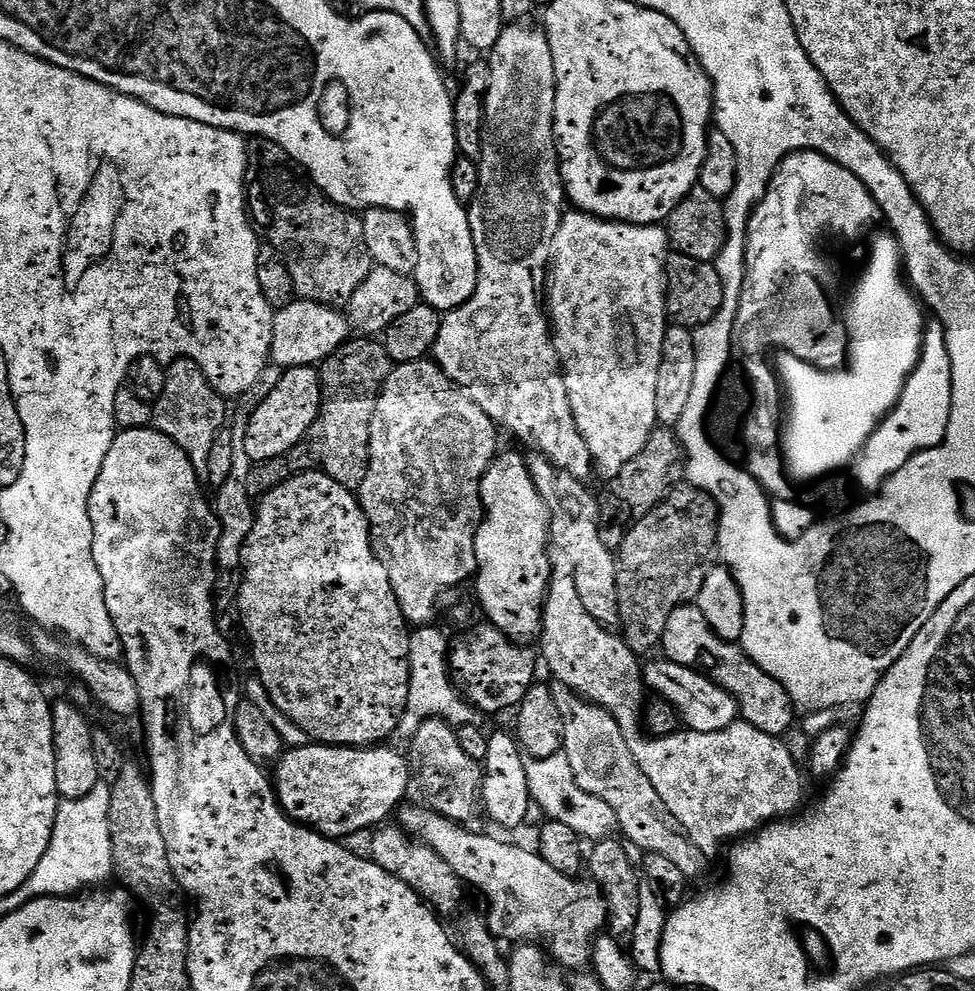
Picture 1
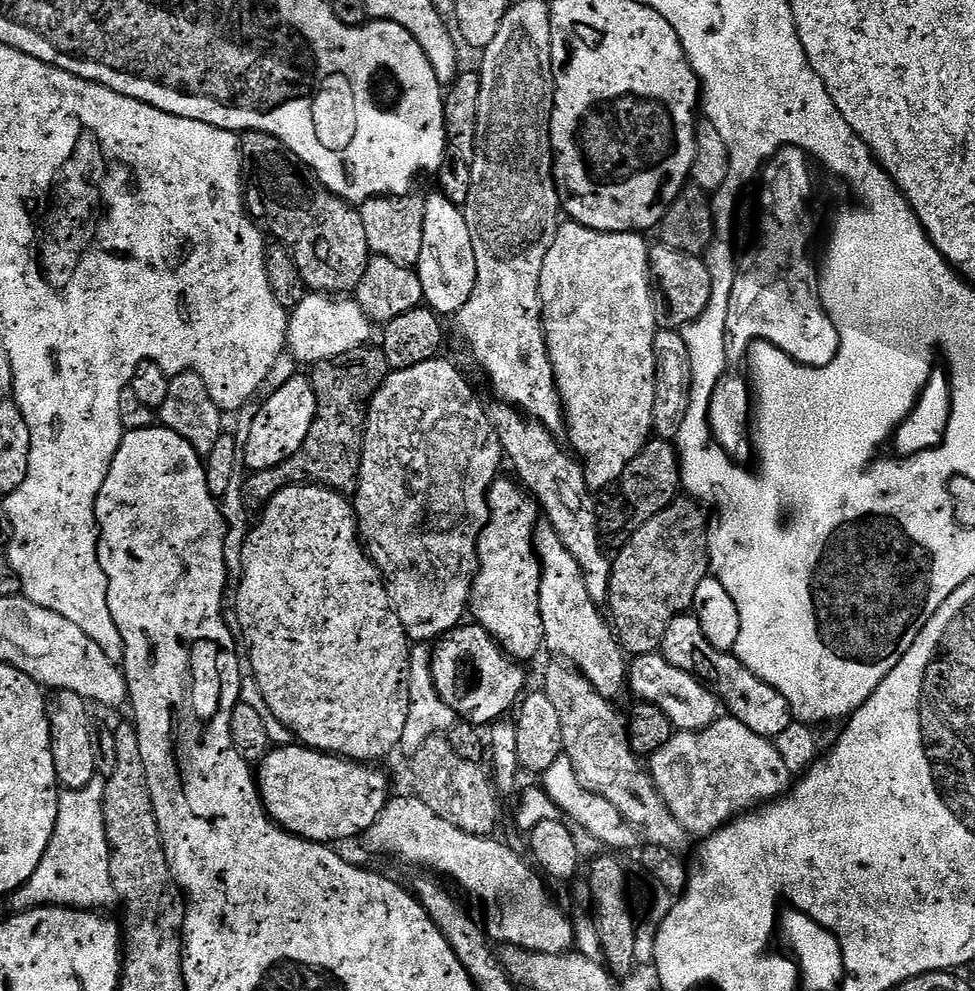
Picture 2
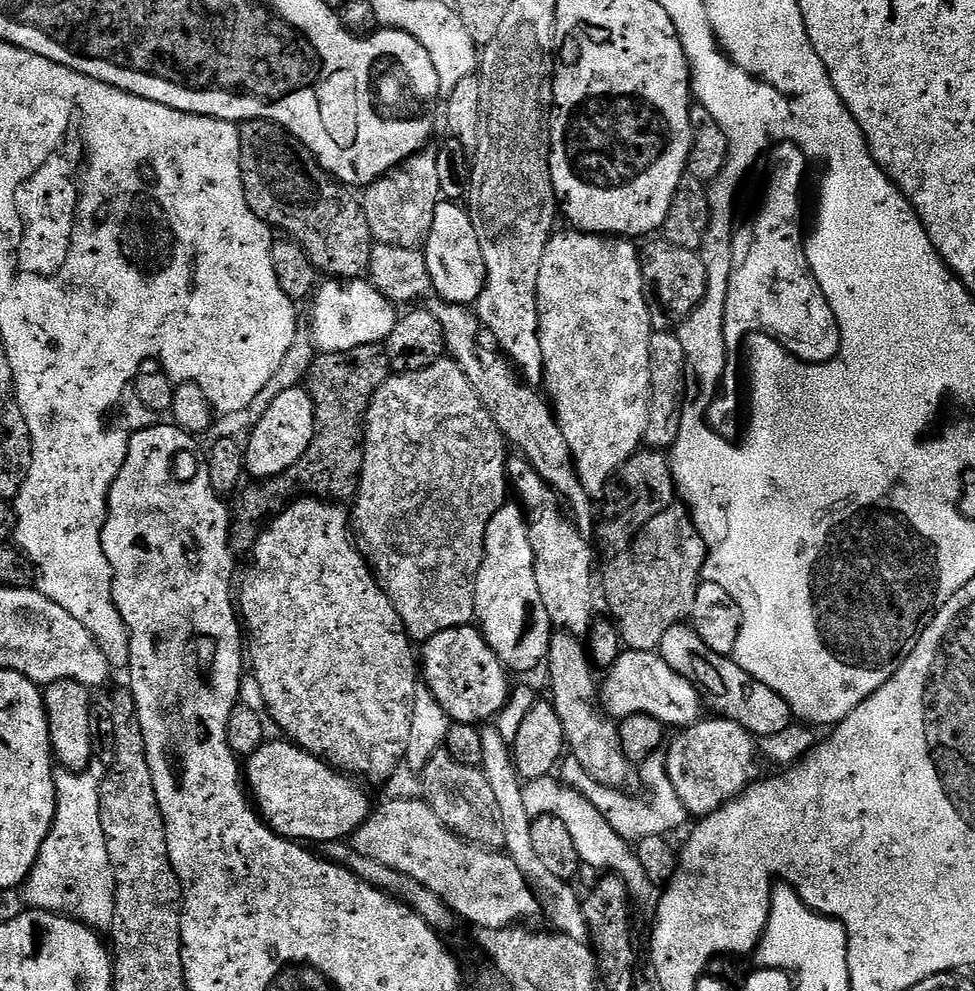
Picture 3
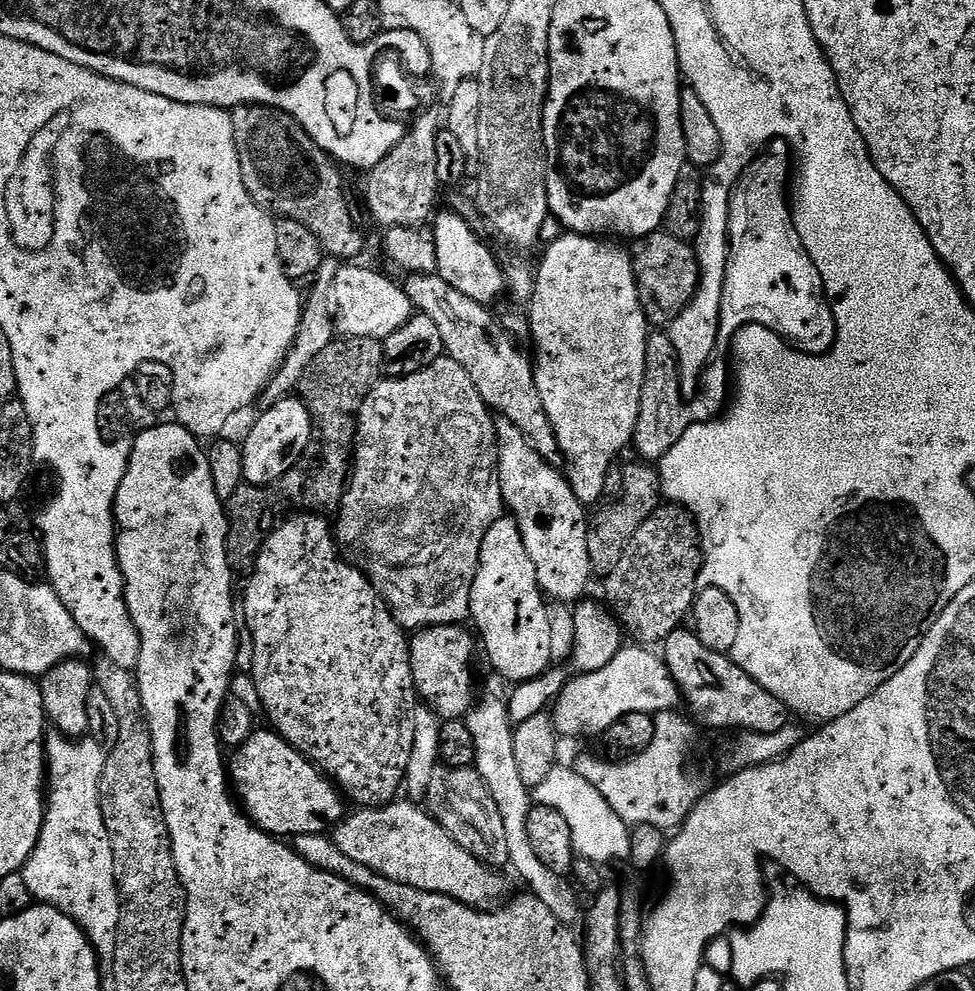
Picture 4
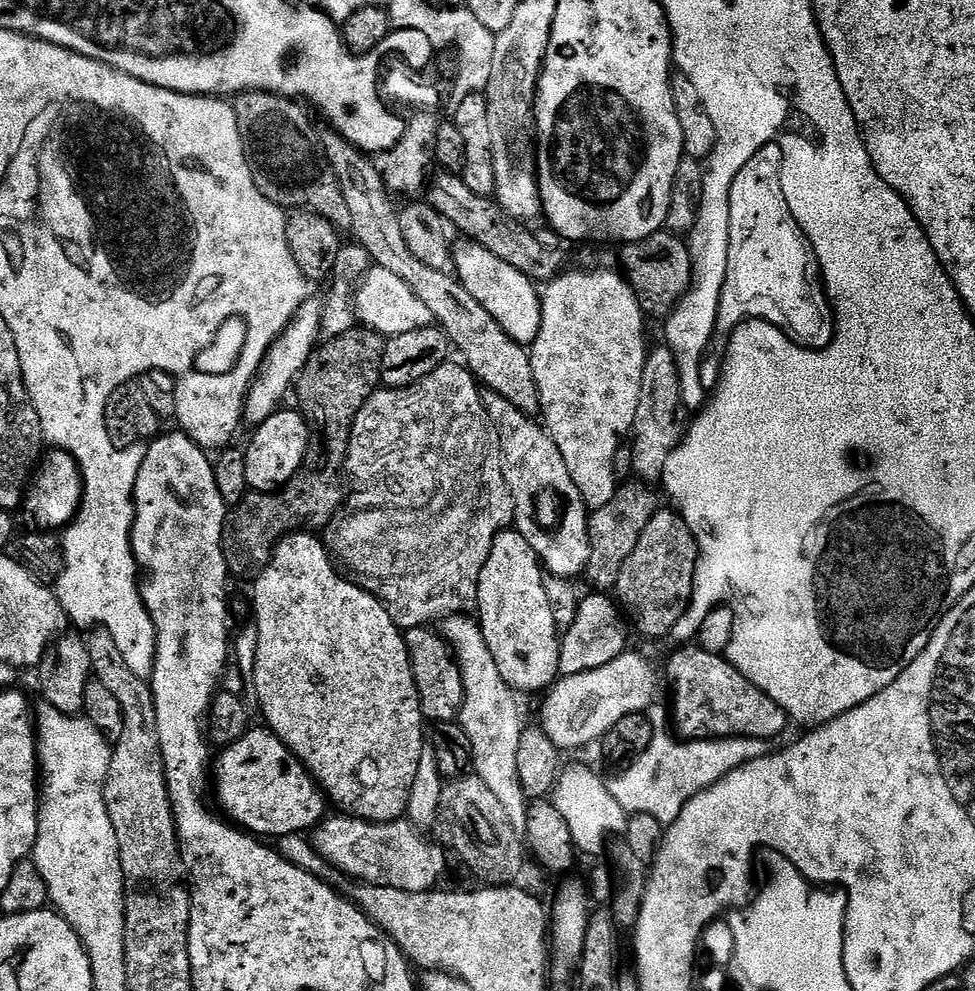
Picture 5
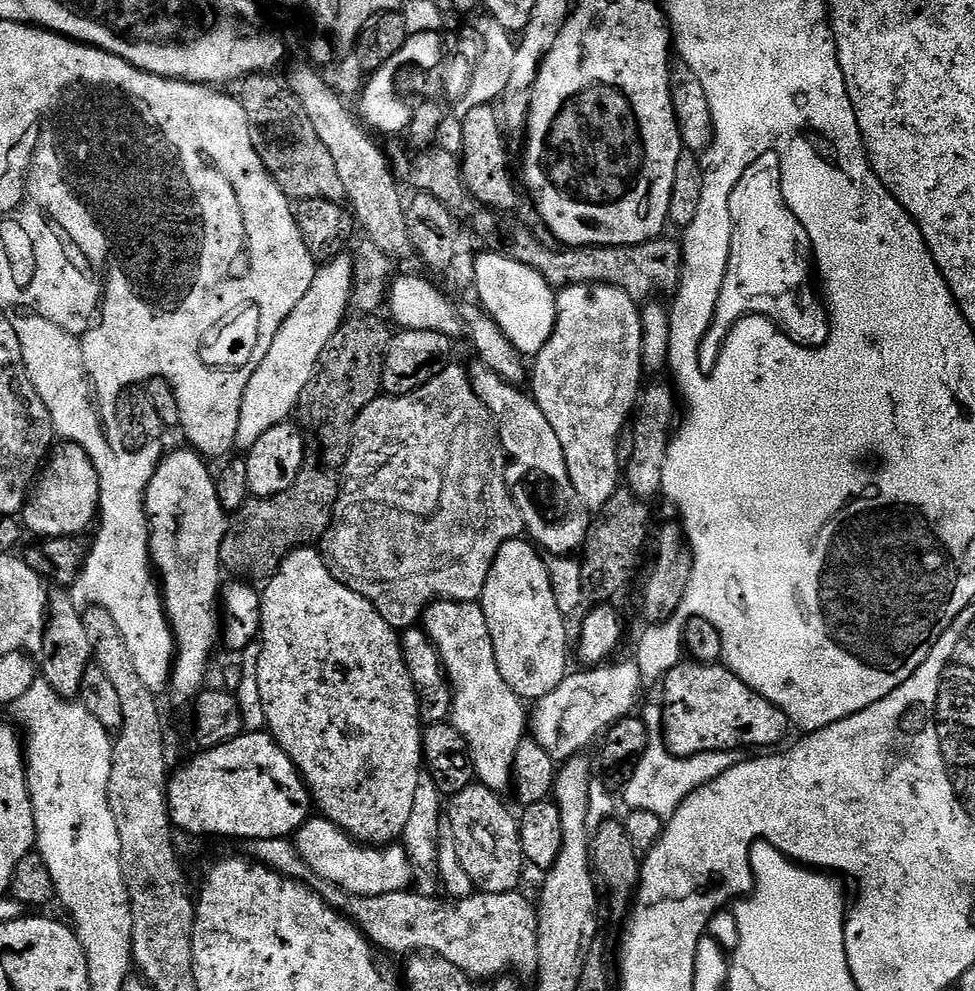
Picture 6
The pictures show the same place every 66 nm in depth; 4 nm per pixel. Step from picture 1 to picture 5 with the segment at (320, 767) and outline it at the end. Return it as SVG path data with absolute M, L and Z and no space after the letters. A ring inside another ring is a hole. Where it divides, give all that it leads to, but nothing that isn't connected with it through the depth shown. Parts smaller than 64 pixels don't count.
M259 727L227 745L217 760L215 757L214 796L216 792L219 811L233 825L260 838L307 833L325 819L326 797L295 754L271 730Z

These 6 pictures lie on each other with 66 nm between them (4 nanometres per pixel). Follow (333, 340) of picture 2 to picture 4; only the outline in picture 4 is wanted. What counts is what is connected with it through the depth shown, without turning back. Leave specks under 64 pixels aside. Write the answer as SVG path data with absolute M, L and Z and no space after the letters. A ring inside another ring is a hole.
M344 266L336 276L336 294L334 290L335 327L344 338L357 340L383 341L394 330L403 327L412 319L414 309L410 298L399 283L395 284L388 276L380 272L371 272L368 268Z

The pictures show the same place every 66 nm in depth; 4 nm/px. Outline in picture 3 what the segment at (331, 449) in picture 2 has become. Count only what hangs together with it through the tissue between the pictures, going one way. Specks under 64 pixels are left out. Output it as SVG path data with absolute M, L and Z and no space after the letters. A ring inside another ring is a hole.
M363 344L354 350L326 352L315 357L306 379L308 393L316 408L314 438L304 457L290 466L290 470L263 482L245 483L239 489L230 504L233 553L251 553L269 517L299 496L329 502L351 501L355 497L360 488L359 475L364 461L364 425L368 407L372 395L388 381L389 375L388 353L379 344Z

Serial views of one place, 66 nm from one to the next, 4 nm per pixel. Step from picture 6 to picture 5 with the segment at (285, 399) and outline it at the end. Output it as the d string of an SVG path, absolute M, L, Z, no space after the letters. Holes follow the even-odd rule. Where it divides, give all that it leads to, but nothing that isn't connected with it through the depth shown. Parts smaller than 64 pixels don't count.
M305 299L300 309L296 311L296 317L284 330L283 336L272 345L272 349L264 356L260 364L260 370L256 374L252 386L248 390L248 397L244 403L243 423L255 426L266 422L275 412L281 411L284 395L293 391L294 385L300 379L300 372L306 366L306 362L318 346L321 339L321 324L323 322L324 305L318 299Z

